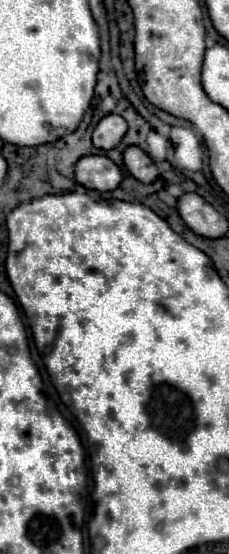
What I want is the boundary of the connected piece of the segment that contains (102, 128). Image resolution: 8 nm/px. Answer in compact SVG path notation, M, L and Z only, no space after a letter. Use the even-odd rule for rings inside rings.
M107 114L93 130L93 144L101 150L115 148L127 132L127 122L119 114Z

